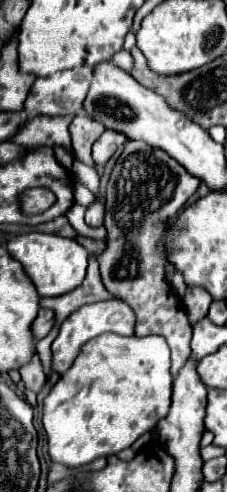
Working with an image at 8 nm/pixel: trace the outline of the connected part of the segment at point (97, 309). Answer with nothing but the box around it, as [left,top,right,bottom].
[51,300,135,374]

